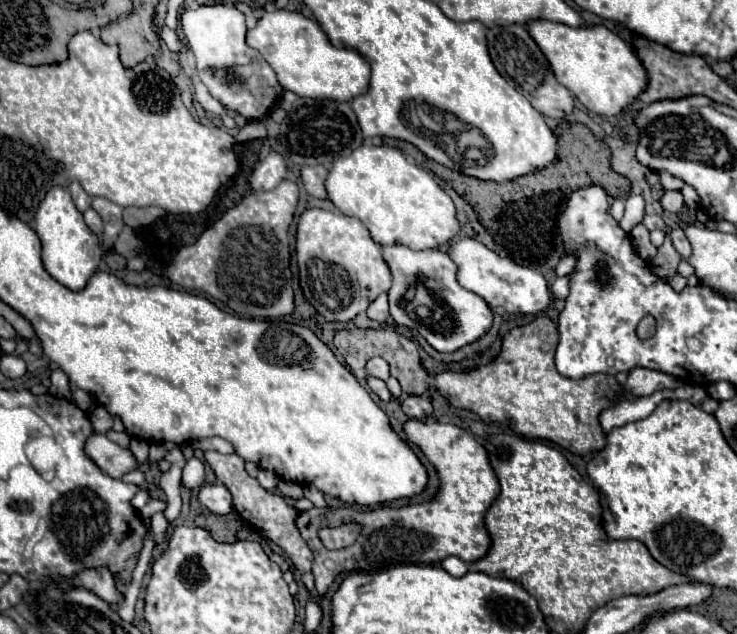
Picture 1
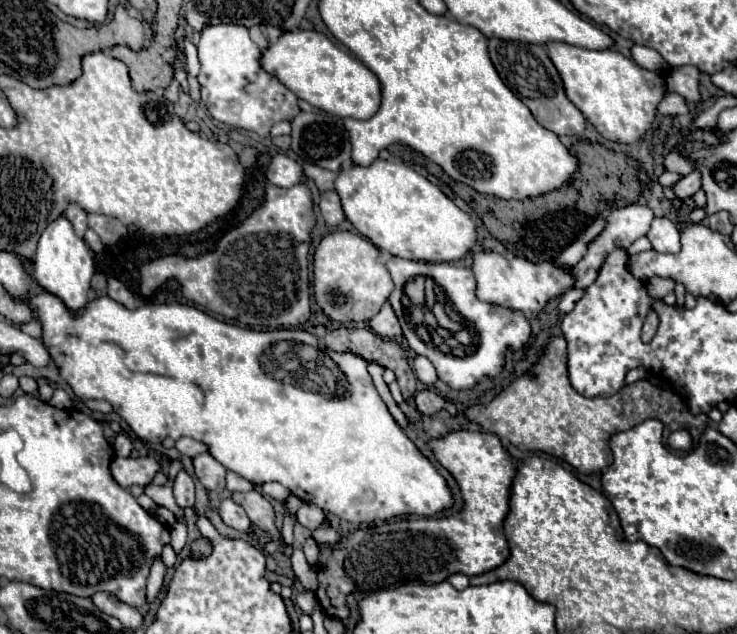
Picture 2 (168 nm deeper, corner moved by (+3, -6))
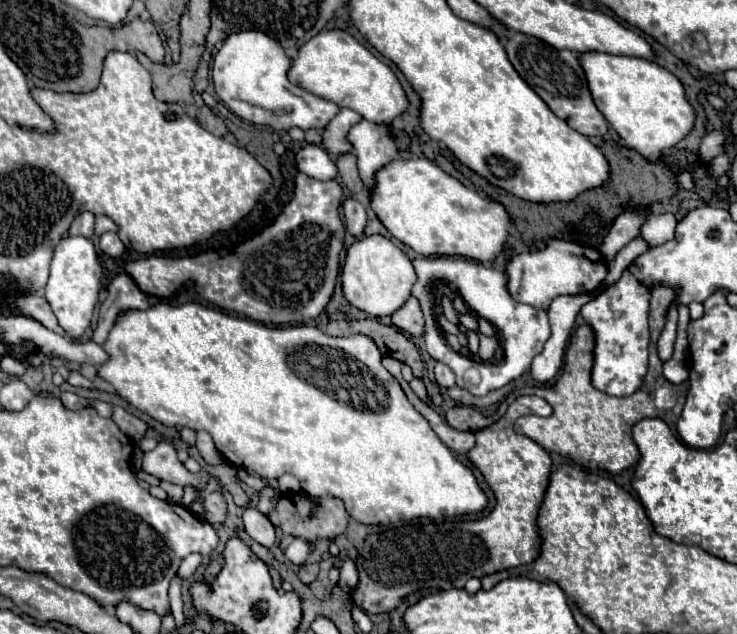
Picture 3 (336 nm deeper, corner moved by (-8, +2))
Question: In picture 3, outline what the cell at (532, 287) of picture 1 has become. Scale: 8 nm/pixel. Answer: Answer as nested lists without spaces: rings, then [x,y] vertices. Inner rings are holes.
[[[555,239],[549,241],[543,249],[513,255],[507,261],[505,273],[507,291],[515,301],[533,305],[537,309],[549,309],[549,303],[559,295],[577,295],[597,289],[607,275],[607,265],[597,249]]]

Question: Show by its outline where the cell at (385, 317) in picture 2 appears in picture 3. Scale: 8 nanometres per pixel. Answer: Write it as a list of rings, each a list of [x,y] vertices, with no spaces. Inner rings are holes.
[[[409,297],[405,301],[403,307],[399,307],[393,315],[391,315],[391,321],[397,329],[413,335],[413,337],[419,337],[423,335],[423,315],[421,315],[421,307],[419,307],[419,301],[415,297]]]

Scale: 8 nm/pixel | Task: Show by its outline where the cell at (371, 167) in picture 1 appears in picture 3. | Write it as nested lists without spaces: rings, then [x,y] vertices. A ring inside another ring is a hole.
[[[423,157],[393,159],[383,165],[375,171],[375,185],[367,195],[385,229],[419,255],[461,255],[489,261],[505,245],[509,215],[503,205],[483,199]]]

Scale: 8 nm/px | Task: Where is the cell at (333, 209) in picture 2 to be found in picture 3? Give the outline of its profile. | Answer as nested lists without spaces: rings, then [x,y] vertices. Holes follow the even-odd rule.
[[[347,197],[347,199],[343,201],[343,223],[345,223],[347,231],[349,231],[353,237],[361,237],[361,235],[363,235],[363,227],[365,227],[365,223],[367,223],[365,207],[363,207],[359,201]]]

